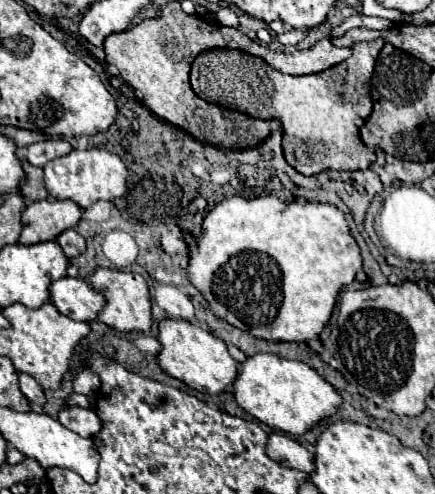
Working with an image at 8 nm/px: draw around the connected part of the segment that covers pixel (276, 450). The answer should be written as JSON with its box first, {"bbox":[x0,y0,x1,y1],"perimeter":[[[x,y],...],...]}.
{"bbox":[266,432,314,476],"perimeter":[[[272,432],[268,438],[268,444],[266,444],[266,452],[274,462],[278,462],[286,468],[300,470],[308,476],[314,472],[314,454],[288,434]]]}

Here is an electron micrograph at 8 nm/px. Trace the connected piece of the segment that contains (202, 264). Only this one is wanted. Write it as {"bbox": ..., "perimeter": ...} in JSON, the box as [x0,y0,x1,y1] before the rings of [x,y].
{"bbox":[188,196,362,342],"perimeter":[[[232,196],[228,200],[222,200],[220,204],[216,204],[208,216],[204,216],[202,222],[202,238],[198,240],[198,244],[192,248],[190,252],[190,266],[188,266],[188,278],[190,282],[202,292],[202,296],[208,300],[210,310],[226,320],[228,324],[256,336],[262,340],[278,340],[278,342],[308,342],[312,338],[318,338],[318,334],[322,332],[322,328],[326,326],[326,322],[332,316],[336,298],[340,294],[340,290],[354,282],[356,272],[362,268],[362,256],[360,256],[360,248],[356,244],[356,240],[350,234],[350,228],[346,224],[346,218],[342,214],[342,210],[338,210],[332,204],[322,204],[322,202],[282,202],[276,196],[256,196],[256,198],[242,198],[242,196]]]}

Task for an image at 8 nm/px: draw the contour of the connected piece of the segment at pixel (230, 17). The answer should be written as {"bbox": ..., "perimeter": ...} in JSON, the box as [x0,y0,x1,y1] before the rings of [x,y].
{"bbox":[216,8,238,28],"perimeter":[[[218,8],[216,16],[218,16],[218,22],[224,26],[232,26],[232,28],[238,26],[238,16],[232,8]]]}

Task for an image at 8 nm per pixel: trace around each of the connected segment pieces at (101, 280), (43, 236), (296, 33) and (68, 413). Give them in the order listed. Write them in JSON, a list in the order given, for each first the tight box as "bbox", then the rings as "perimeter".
[{"bbox":[88,268,152,334],"perimeter":[[[96,268],[96,272],[88,278],[88,282],[106,296],[108,304],[98,314],[98,320],[106,326],[112,326],[120,332],[144,332],[148,334],[152,330],[152,302],[150,292],[144,276],[136,272],[122,272],[122,270],[110,270],[110,268]]]},{"bbox":[18,198,82,246],"perimeter":[[[46,198],[32,202],[22,212],[22,232],[18,242],[30,246],[54,240],[64,230],[76,228],[80,214],[82,210],[72,204],[72,200]]]},{"bbox":[276,30,304,46],"perimeter":[[[290,30],[290,32],[286,32],[286,34],[280,34],[276,40],[278,42],[282,42],[282,44],[286,44],[286,46],[290,46],[290,44],[298,44],[300,40],[304,38],[304,30]]]},{"bbox":[58,406,102,437],"perimeter":[[[68,406],[58,416],[60,424],[68,430],[80,434],[82,437],[92,437],[102,430],[102,420],[96,416],[92,408],[80,408],[80,406]]]}]

